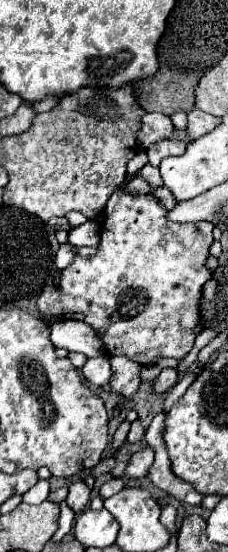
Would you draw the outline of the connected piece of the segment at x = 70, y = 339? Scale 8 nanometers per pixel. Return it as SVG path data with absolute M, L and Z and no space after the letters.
M79 320L53 322L51 324L51 342L56 348L83 353L87 358L104 355L104 344L94 329L89 324L83 324Z

